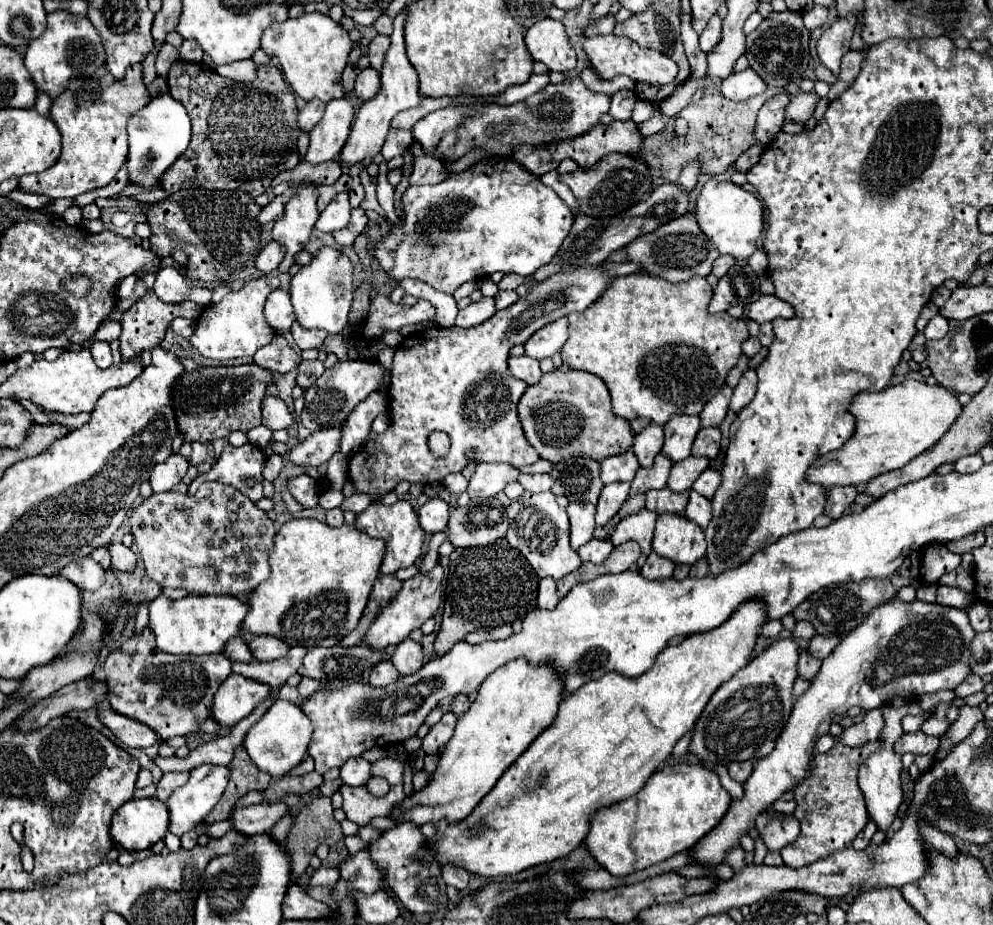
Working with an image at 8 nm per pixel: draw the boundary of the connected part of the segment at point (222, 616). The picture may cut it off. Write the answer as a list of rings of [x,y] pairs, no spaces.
[[[159,595],[149,605],[149,629],[155,635],[157,647],[165,653],[175,655],[207,655],[219,653],[227,639],[241,637],[241,623],[249,607],[227,595],[203,595],[203,597],[183,597],[169,599]]]

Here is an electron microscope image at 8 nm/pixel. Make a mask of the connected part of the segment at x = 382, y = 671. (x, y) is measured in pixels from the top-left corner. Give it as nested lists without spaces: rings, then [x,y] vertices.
[[[381,661],[373,667],[371,671],[371,677],[369,677],[369,683],[375,685],[375,687],[385,687],[385,685],[391,685],[399,679],[399,671],[393,667],[391,661]]]

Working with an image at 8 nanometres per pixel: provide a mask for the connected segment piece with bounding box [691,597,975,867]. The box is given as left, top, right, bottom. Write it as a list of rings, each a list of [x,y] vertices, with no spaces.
[[[893,597],[869,611],[867,619],[849,631],[835,651],[823,659],[809,689],[795,701],[793,713],[775,741],[775,749],[755,763],[753,773],[743,783],[743,797],[731,799],[731,807],[721,823],[691,849],[693,861],[713,867],[725,863],[727,851],[739,847],[739,839],[753,829],[755,817],[769,809],[785,791],[791,791],[811,775],[815,757],[813,745],[819,735],[827,733],[835,715],[843,715],[855,705],[869,711],[881,707],[895,695],[911,699],[923,693],[955,689],[963,683],[971,673],[969,645],[973,637],[975,631],[969,627],[963,609],[917,599],[905,603]]]

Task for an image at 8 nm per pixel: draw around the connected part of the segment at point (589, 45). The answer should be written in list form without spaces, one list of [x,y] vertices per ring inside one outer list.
[[[595,35],[595,37],[587,37],[583,41],[583,51],[585,51],[591,67],[603,79],[613,79],[615,75],[627,75],[627,77],[631,77],[637,83],[667,85],[677,75],[677,65],[673,63],[673,59],[669,59],[661,51],[641,49],[639,45],[635,45],[627,37],[617,37],[617,35]]]

